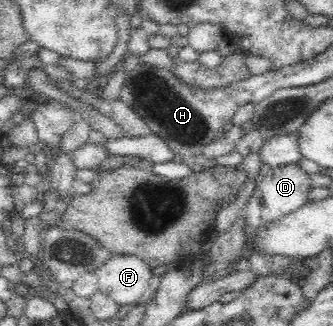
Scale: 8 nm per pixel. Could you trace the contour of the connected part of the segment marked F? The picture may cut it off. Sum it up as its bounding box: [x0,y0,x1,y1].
[95,255,151,309]

